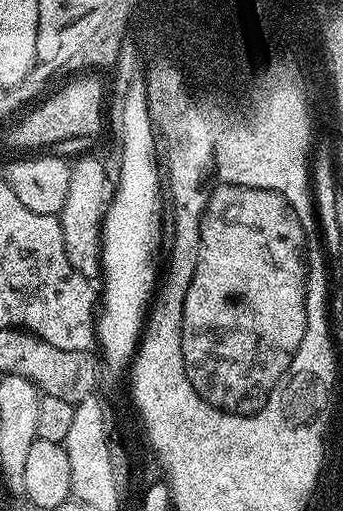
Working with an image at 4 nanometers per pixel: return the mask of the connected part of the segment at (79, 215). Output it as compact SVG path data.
M81 157L69 167L67 183L67 199L61 212L63 229L63 251L67 251L67 259L79 275L90 279L102 276L101 271L101 224L105 221L105 213L109 210L109 201L113 198L114 186L111 184L111 169L108 169L97 157Z

